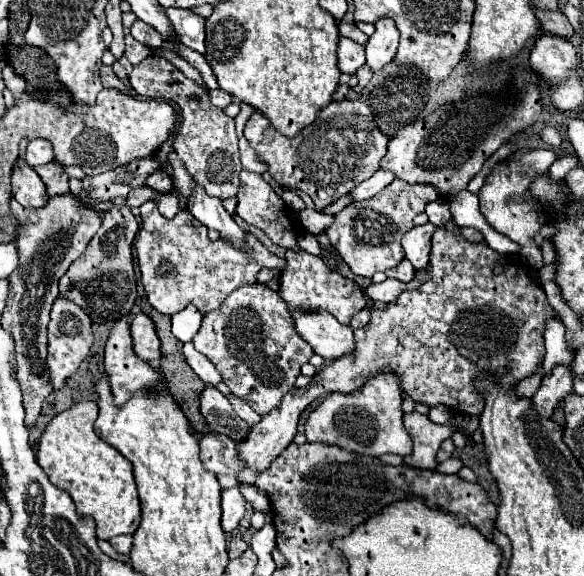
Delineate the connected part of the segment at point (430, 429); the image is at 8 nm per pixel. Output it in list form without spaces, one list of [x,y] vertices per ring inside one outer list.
[[[414,412],[404,414],[404,428],[410,434],[412,442],[414,442],[414,450],[410,456],[404,456],[404,464],[406,466],[414,466],[414,468],[430,468],[434,470],[438,466],[436,462],[436,452],[442,444],[442,440],[450,438],[456,422],[448,422],[448,424],[434,424],[428,416]]]

